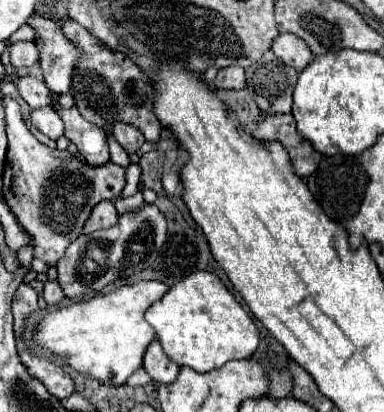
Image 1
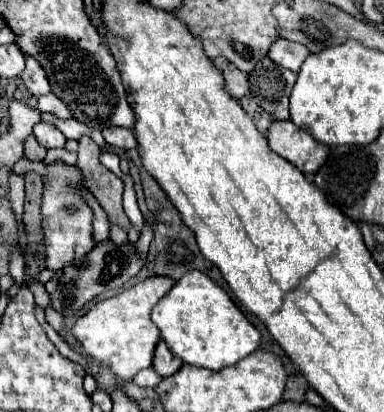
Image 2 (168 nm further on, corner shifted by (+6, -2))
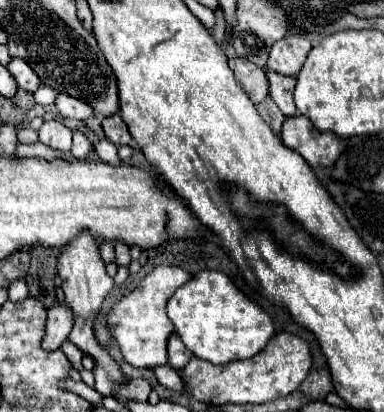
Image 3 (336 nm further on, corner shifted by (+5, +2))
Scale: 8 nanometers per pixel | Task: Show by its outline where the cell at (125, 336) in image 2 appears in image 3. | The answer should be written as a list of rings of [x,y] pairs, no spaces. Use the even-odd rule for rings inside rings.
[[[156,266],[140,286],[136,286],[128,296],[124,296],[110,312],[110,332],[116,338],[122,356],[136,368],[154,368],[160,364],[168,364],[166,344],[170,334],[174,332],[174,324],[166,314],[168,298],[188,280],[190,272],[176,266]]]

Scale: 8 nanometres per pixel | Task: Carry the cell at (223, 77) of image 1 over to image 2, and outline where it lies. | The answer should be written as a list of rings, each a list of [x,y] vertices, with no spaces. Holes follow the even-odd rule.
[[[229,64],[223,70],[223,78],[225,78],[225,90],[233,96],[233,98],[243,98],[249,92],[249,84],[247,84],[247,74],[243,74],[241,70],[237,70],[233,64]]]

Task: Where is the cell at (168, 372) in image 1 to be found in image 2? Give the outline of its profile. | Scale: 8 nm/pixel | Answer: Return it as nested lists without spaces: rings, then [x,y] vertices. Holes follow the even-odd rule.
[[[163,340],[157,342],[157,348],[155,348],[155,354],[153,354],[153,370],[159,374],[159,376],[171,376],[175,374],[179,368],[181,368],[181,360],[177,360],[169,348],[165,346]]]

